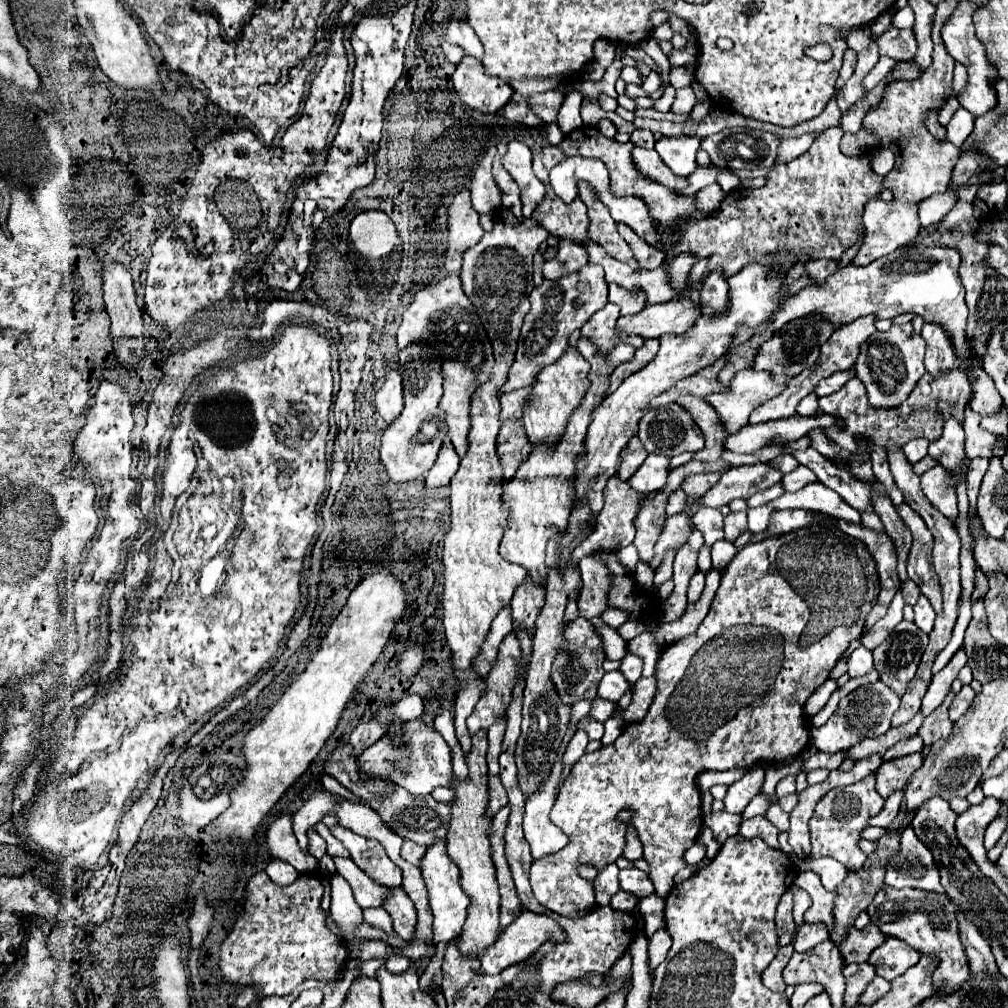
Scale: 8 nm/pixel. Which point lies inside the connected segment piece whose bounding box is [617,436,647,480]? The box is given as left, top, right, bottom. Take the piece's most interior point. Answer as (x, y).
(632, 455)

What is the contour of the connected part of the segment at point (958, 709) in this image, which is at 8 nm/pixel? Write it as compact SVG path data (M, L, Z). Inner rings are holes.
M963 686L961 692L955 696L955 700L949 706L949 720L953 720L953 722L959 720L959 716L963 716L967 712L969 704L973 702L973 696L975 696L973 688L971 686Z

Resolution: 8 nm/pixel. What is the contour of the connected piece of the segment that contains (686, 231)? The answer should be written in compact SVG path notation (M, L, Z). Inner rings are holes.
M591 126L573 130L557 146L541 148L533 156L533 170L543 184L549 184L549 170L559 164L563 156L581 154L601 160L609 170L609 188L615 196L639 196L647 204L663 246L659 250L665 252L667 260L679 254L693 254L697 260L707 258L707 274L721 268L723 276L729 278L749 260L767 260L777 248L801 256L805 254L813 260L837 260L847 248L861 240L859 232L865 228L861 220L863 208L869 200L879 198L879 192L884 189L884 177L873 172L867 156L845 156L839 148L841 136L841 128L825 130L797 160L773 166L763 188L737 188L723 198L717 210L699 212L699 218L693 196L675 194L673 188L665 188L637 170L631 156L631 142L619 144Z

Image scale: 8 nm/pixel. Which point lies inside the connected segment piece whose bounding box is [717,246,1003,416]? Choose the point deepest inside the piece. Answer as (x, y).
(922, 280)

